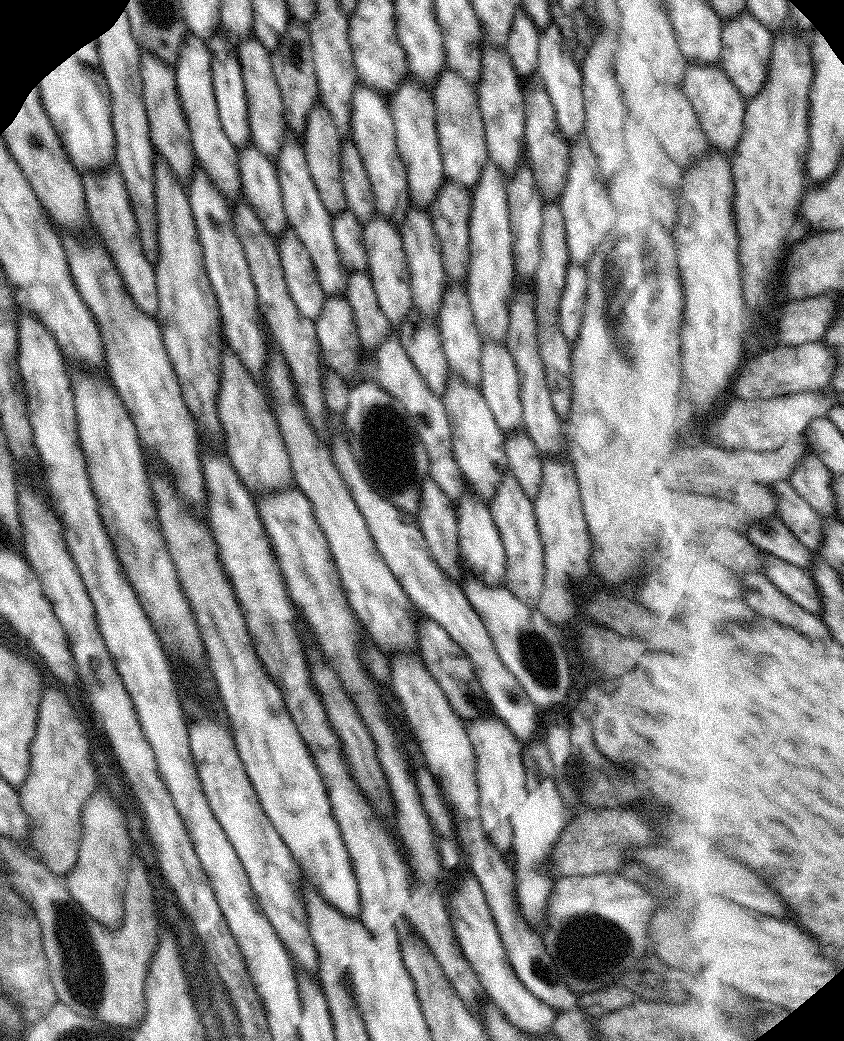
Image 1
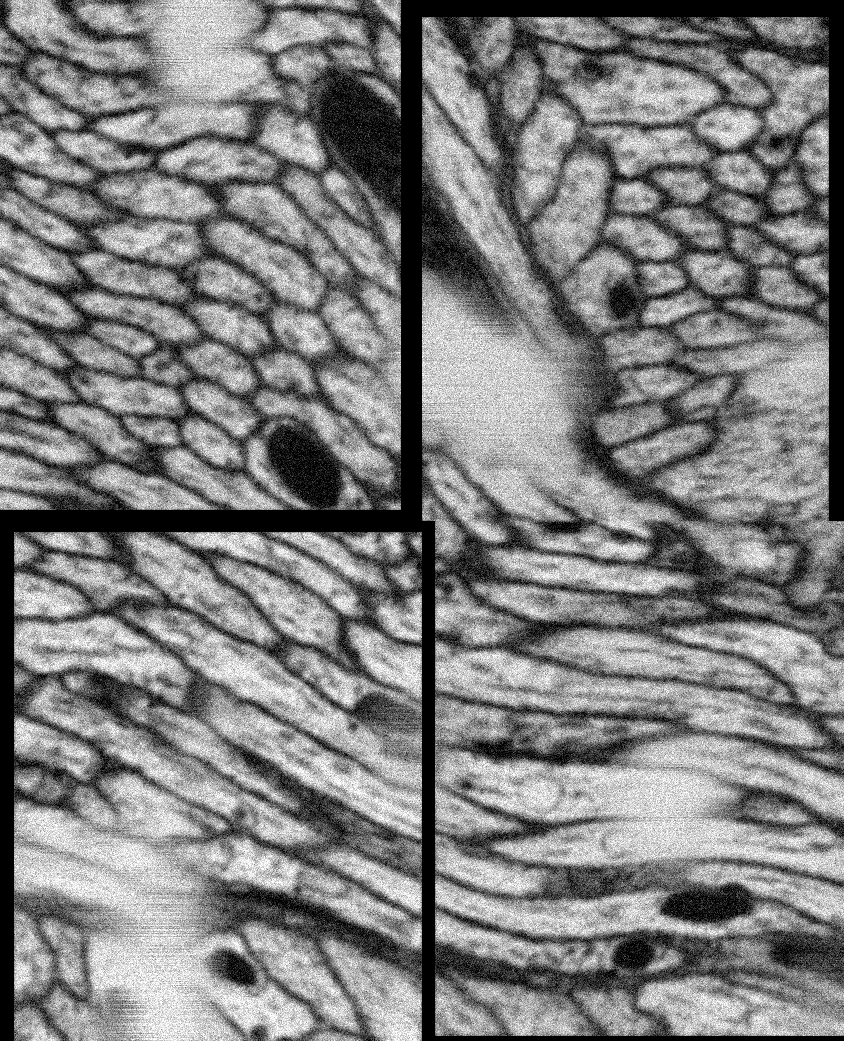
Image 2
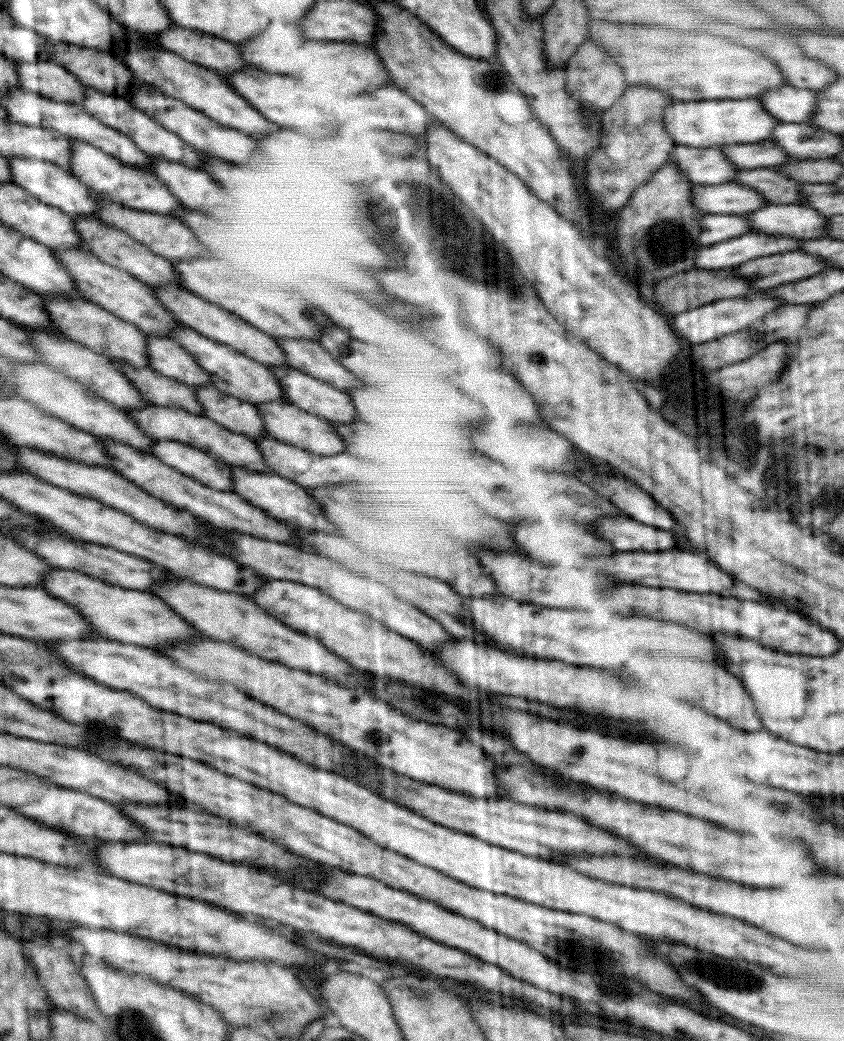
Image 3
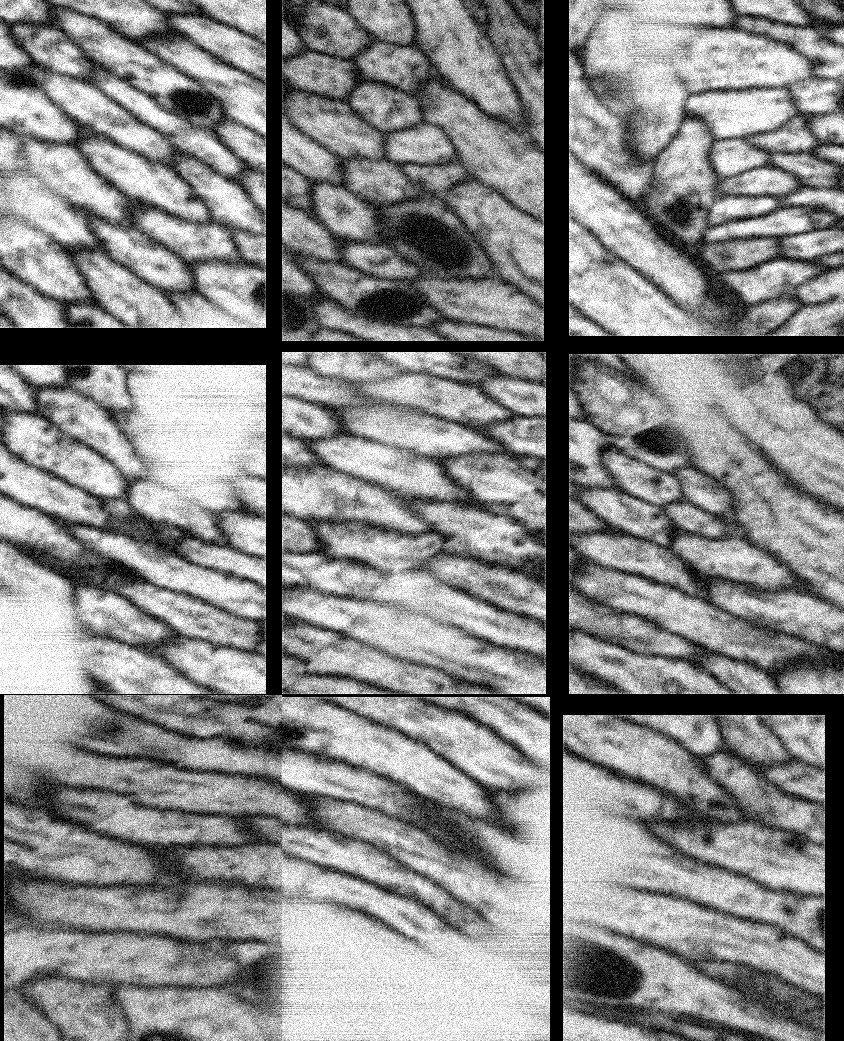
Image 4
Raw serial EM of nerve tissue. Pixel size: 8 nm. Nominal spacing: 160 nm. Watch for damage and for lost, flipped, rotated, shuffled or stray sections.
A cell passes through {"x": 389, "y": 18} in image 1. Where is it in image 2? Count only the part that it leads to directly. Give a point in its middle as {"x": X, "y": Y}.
{"x": 3, "y": 242}

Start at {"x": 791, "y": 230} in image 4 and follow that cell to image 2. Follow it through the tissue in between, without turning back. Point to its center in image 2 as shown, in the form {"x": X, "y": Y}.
{"x": 663, "y": 312}

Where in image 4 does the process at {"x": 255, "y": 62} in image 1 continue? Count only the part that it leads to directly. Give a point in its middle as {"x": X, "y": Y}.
{"x": 38, "y": 443}

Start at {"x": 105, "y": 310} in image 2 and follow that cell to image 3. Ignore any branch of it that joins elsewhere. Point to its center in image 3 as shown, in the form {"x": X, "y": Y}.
{"x": 233, "y": 374}

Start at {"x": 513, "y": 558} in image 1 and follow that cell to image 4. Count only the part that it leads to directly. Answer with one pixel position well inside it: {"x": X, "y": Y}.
{"x": 632, "y": 476}

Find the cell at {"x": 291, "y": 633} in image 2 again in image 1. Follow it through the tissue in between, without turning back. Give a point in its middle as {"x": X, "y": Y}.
{"x": 253, "y": 442}

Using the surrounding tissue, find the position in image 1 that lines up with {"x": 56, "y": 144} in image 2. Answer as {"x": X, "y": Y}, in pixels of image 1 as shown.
{"x": 511, "y": 49}

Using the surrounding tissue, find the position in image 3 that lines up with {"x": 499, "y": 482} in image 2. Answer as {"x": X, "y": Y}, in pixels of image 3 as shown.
{"x": 548, "y": 451}

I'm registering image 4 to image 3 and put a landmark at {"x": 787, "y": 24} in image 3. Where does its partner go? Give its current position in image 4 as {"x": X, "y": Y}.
{"x": 780, "y": 9}

